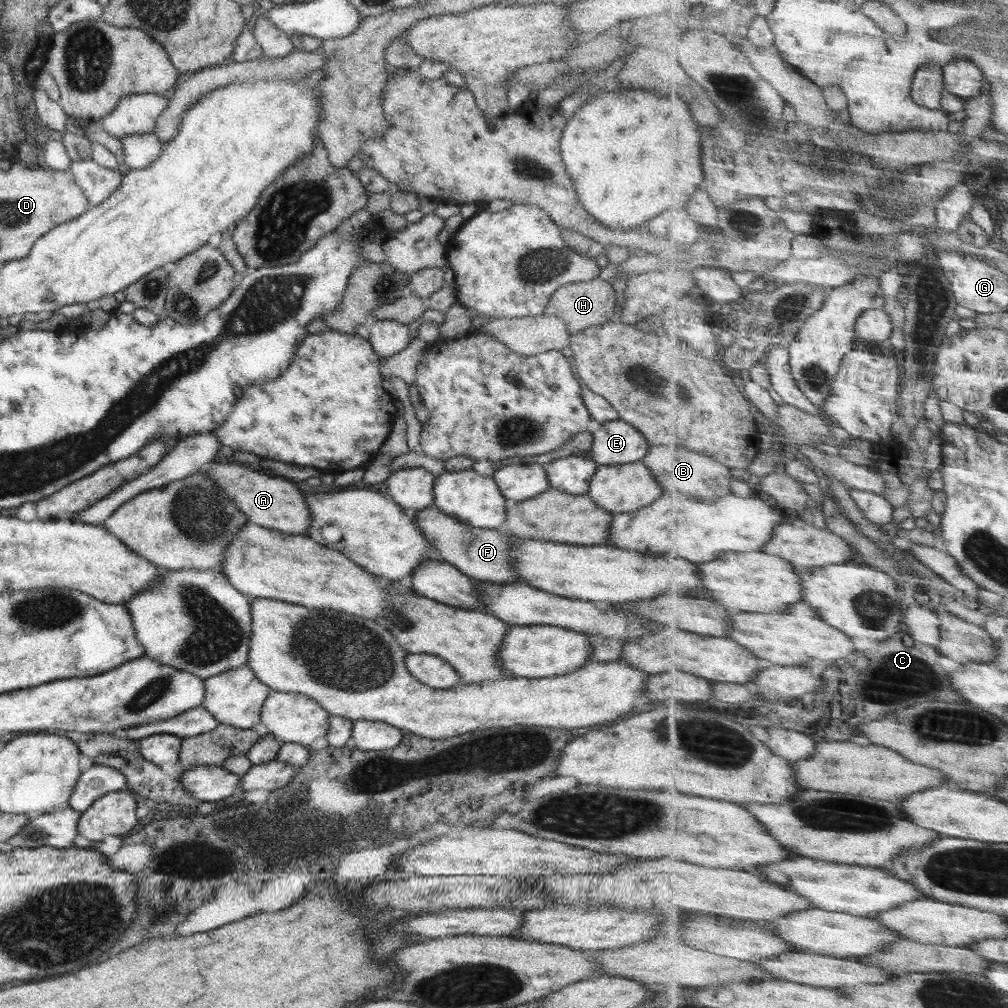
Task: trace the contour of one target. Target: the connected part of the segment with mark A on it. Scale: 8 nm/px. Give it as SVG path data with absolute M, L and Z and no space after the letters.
M232 461L227 464L211 463L202 471L204 476L221 485L228 498L238 507L242 515L246 515L250 523L286 534L307 536L312 515L305 501L304 492L299 487L296 488L294 484L280 478L270 478L253 467L249 468Z

